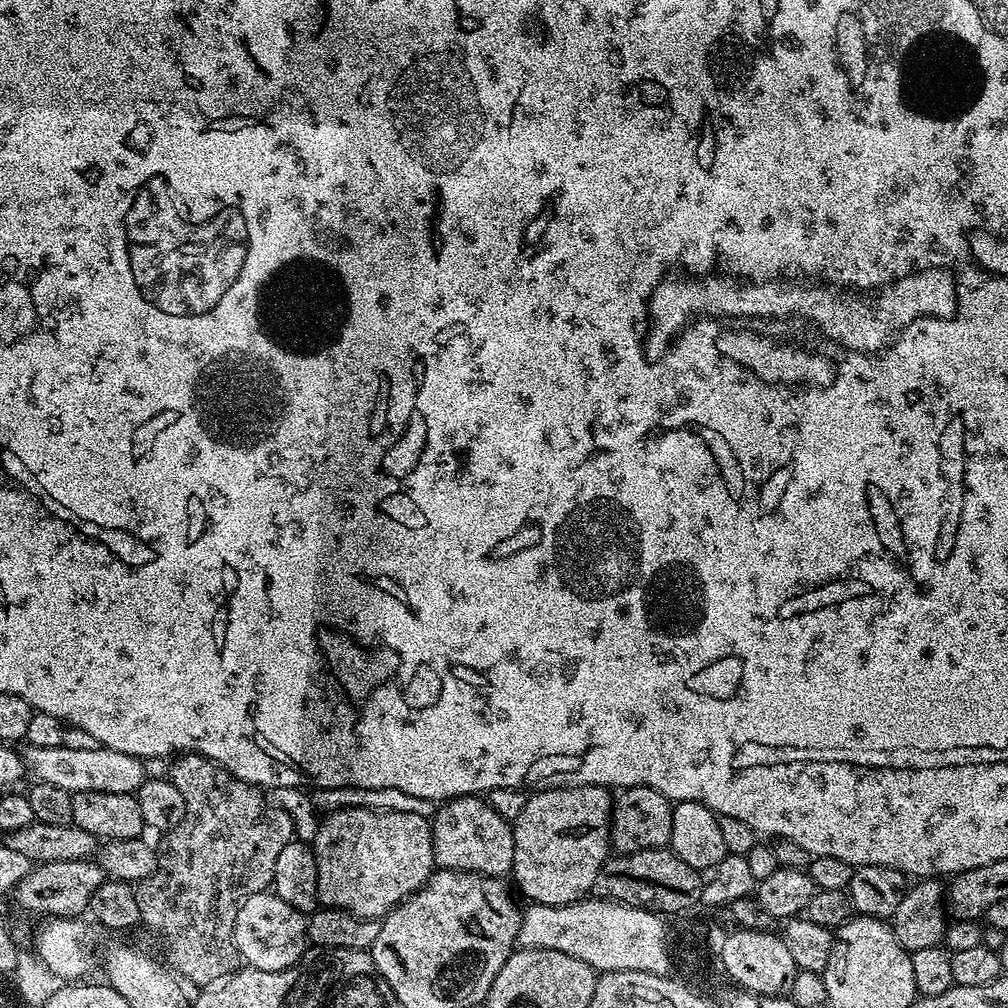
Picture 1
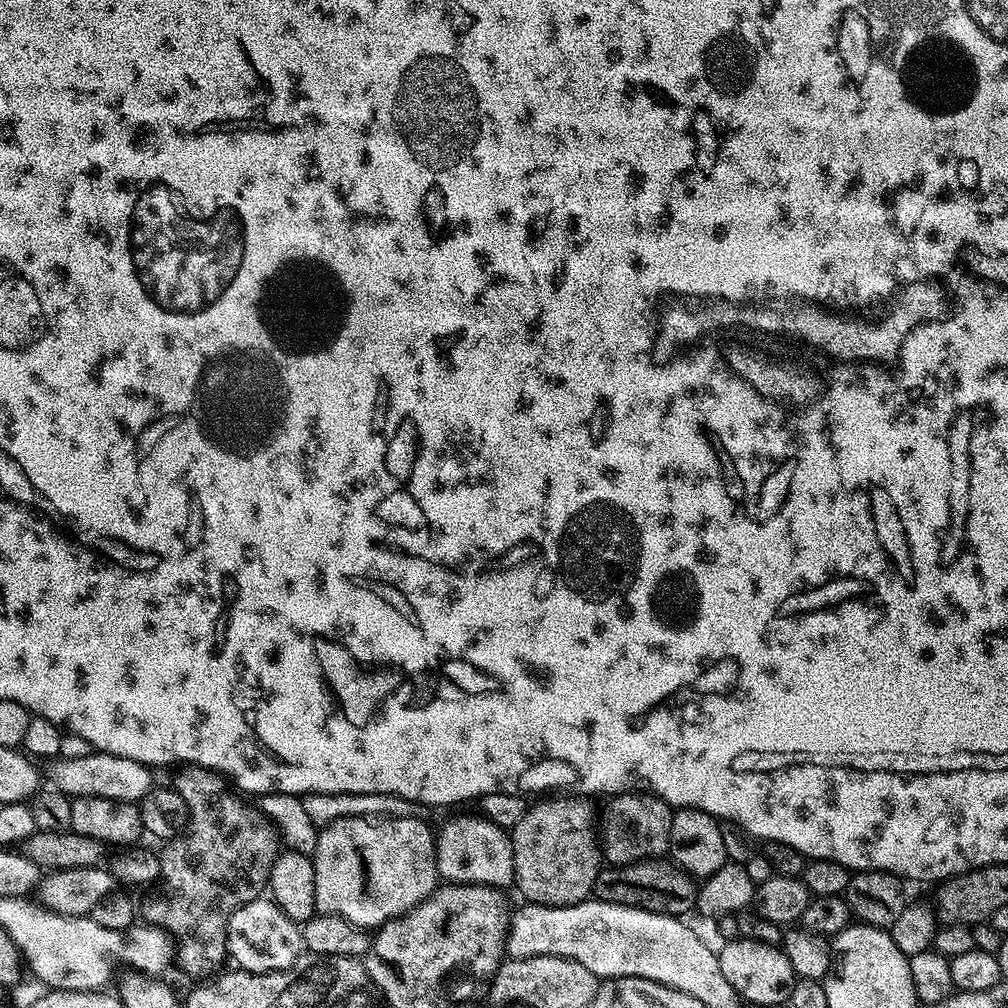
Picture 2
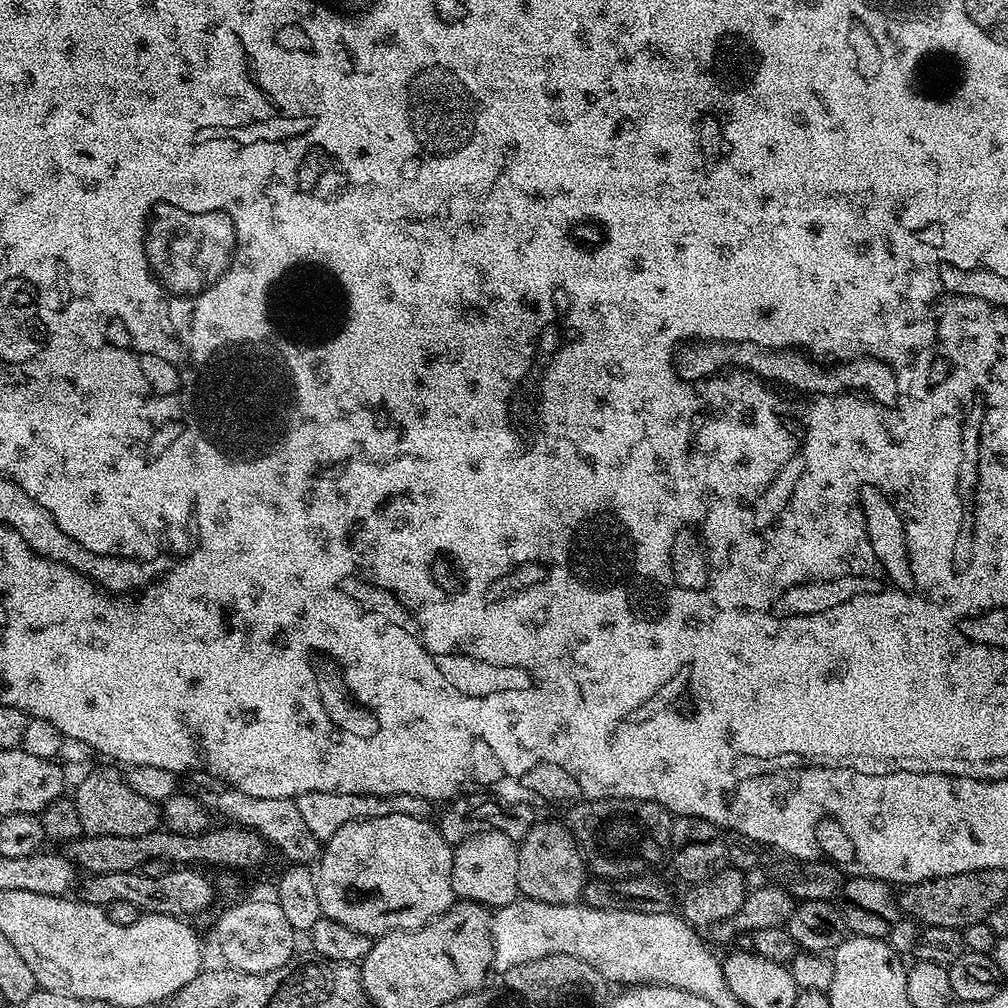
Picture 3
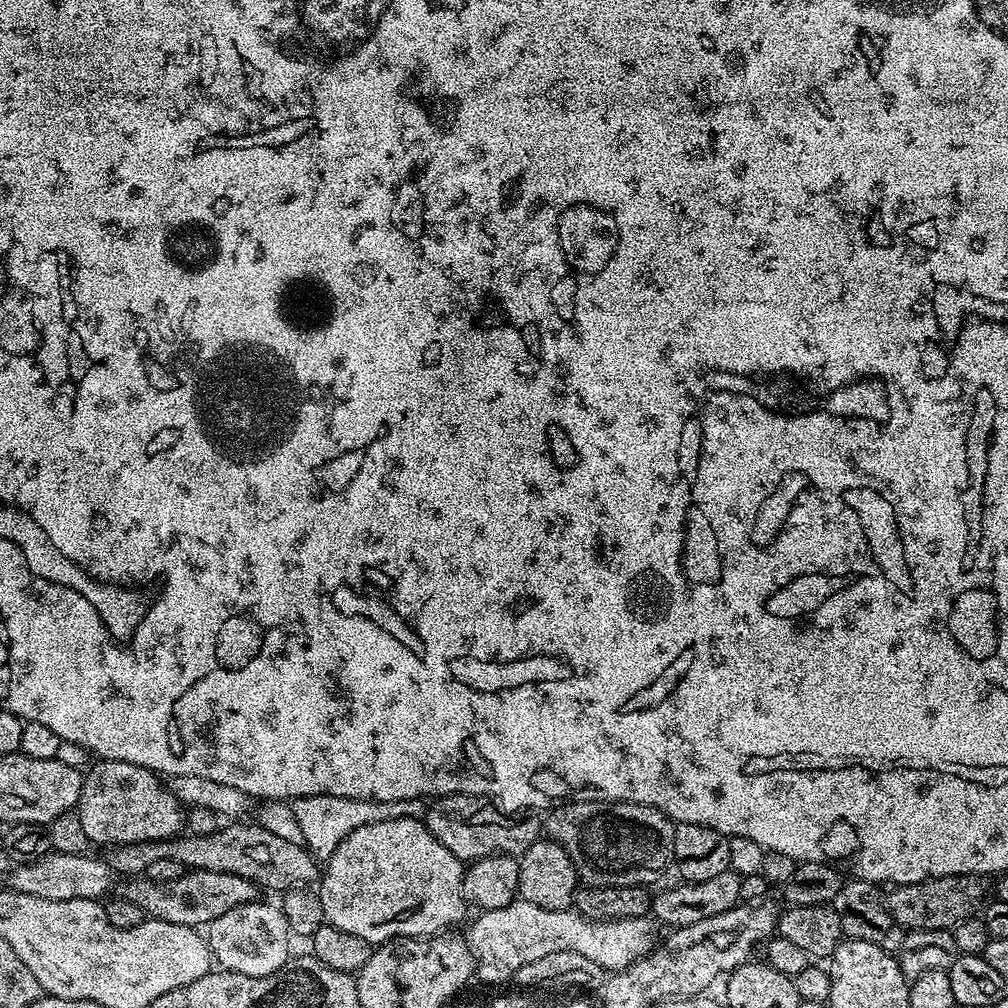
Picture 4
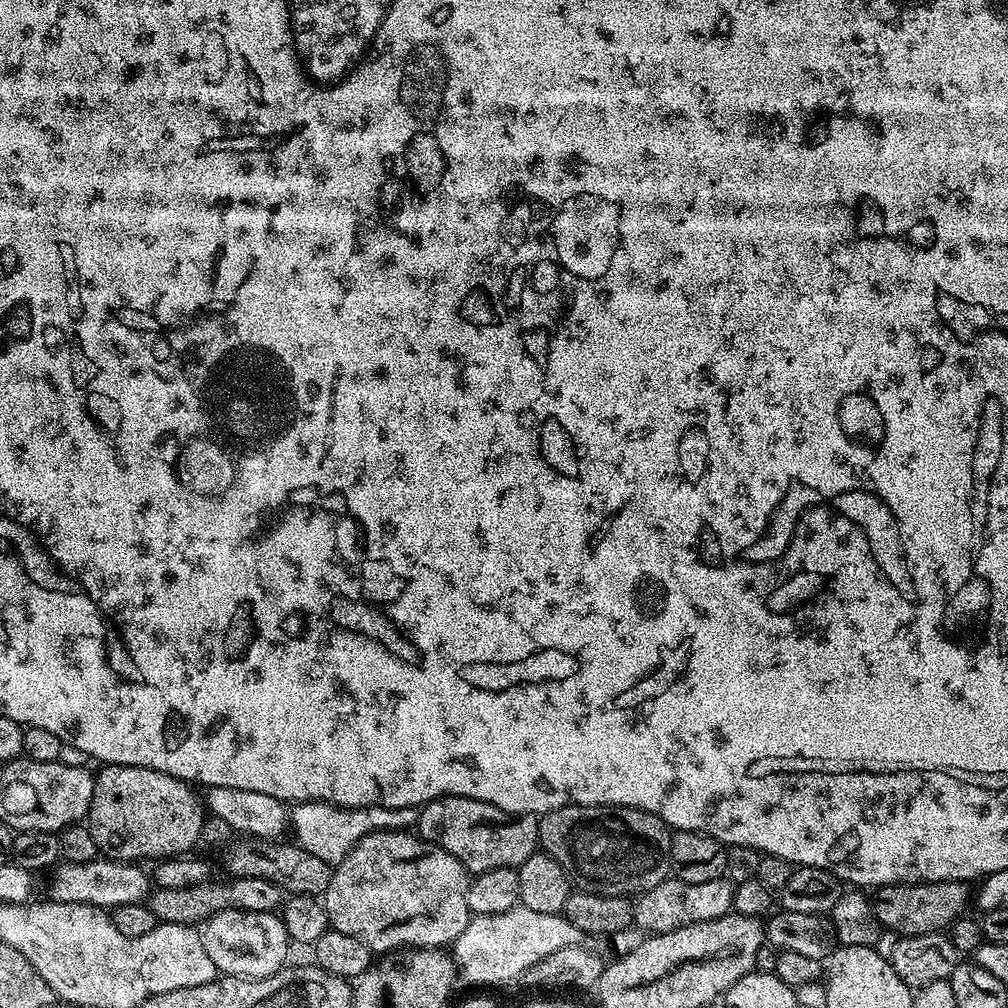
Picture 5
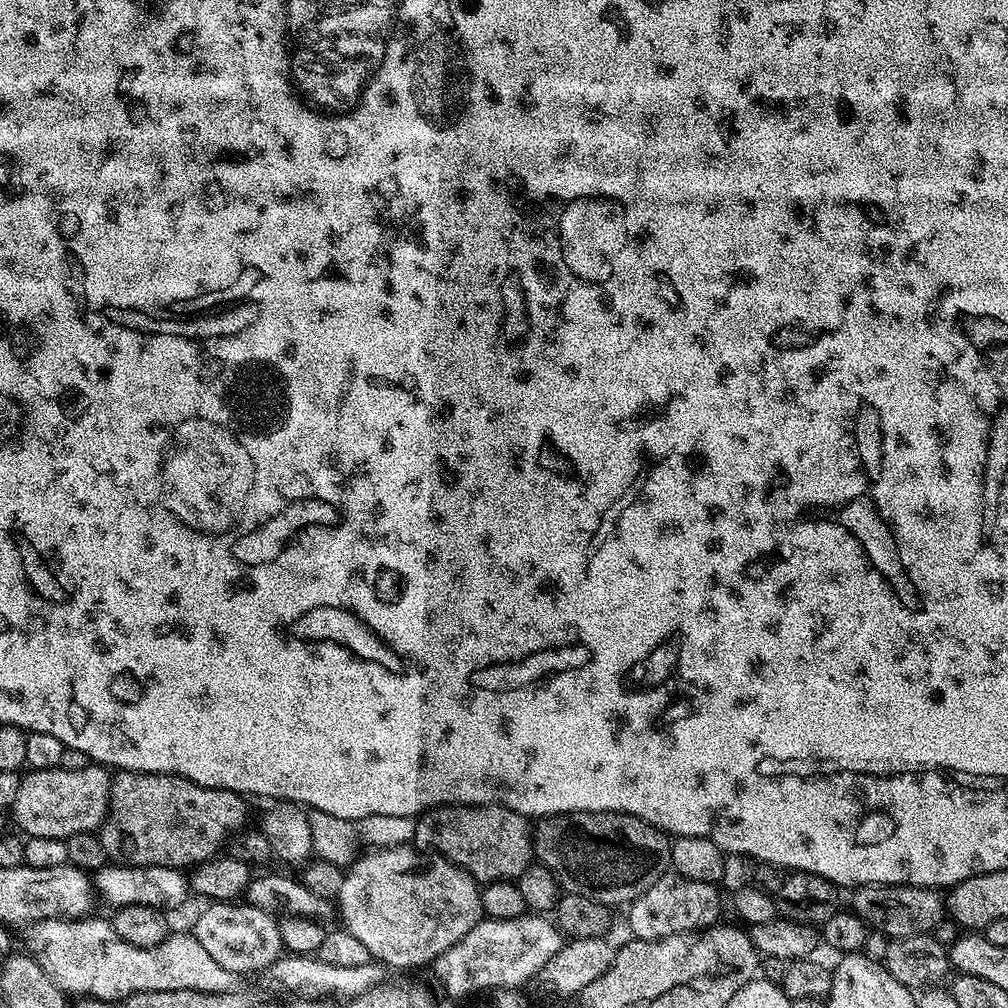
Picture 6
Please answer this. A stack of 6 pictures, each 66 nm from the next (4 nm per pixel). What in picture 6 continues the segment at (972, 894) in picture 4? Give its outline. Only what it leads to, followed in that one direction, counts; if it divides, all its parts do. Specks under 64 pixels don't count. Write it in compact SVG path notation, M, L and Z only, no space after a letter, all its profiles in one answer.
M866 884L851 893L851 911L855 912L873 933L881 932L884 938L901 940L911 936L926 936L935 933L938 922L946 919L946 900L935 888L919 888L909 884Z

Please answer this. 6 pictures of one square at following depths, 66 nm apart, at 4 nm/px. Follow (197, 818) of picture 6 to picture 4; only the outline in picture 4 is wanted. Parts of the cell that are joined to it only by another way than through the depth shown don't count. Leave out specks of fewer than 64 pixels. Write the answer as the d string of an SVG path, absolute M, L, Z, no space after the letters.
M97 759L84 772L78 815L88 841L103 846L171 840L181 835L186 824L180 800L170 794L167 783L157 773L117 760Z

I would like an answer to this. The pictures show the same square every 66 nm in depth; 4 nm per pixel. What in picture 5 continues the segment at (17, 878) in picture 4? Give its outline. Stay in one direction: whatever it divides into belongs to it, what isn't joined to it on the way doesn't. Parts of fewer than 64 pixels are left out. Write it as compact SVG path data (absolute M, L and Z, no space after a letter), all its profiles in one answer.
M111 858L87 860L81 864L64 862L51 873L53 876L50 896L63 904L89 904L105 910L127 904L143 904L149 899L154 884L149 873L140 868L143 867L139 863Z

